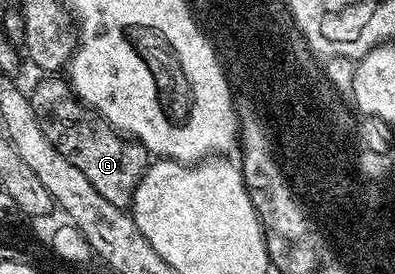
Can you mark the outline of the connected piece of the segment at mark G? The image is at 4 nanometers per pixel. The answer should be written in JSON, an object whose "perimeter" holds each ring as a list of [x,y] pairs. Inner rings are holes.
{"perimeter":[[[43,77],[43,80],[29,91],[29,98],[41,133],[60,151],[62,157],[81,169],[86,180],[97,193],[113,205],[130,208],[139,179],[149,166],[149,152],[138,141],[125,141],[107,120],[91,110],[74,91],[70,82],[63,77]]]}

